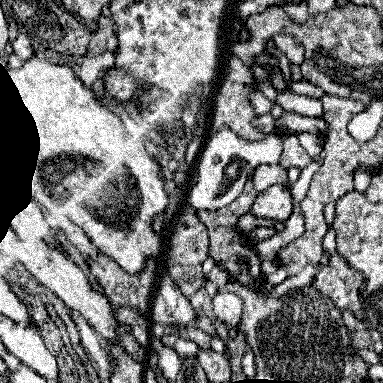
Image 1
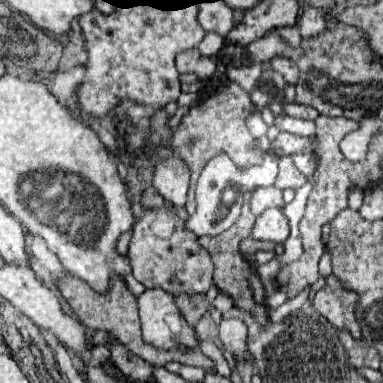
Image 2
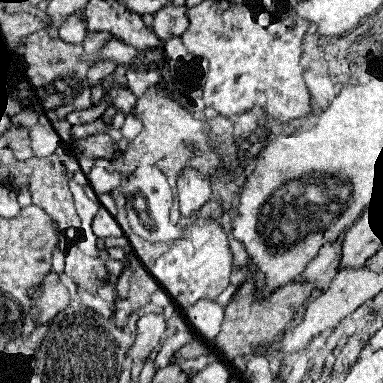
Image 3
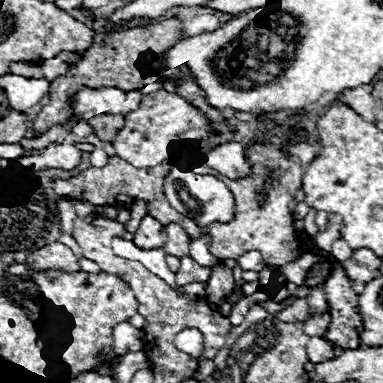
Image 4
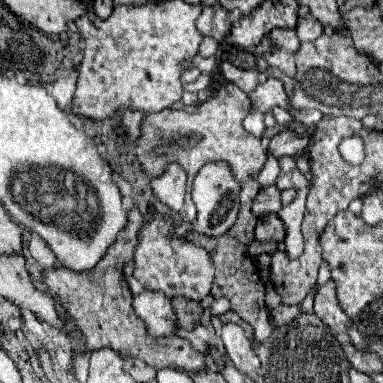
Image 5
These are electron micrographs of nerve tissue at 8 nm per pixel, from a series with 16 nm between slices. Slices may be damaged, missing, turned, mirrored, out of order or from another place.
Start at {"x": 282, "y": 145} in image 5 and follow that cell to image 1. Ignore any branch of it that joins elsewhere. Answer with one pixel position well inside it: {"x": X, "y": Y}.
{"x": 296, "y": 124}

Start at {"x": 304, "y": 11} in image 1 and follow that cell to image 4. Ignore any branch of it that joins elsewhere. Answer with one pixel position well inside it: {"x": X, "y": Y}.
{"x": 317, "y": 326}

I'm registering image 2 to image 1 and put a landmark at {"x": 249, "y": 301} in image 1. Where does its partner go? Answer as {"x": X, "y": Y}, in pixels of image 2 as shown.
{"x": 254, "y": 324}

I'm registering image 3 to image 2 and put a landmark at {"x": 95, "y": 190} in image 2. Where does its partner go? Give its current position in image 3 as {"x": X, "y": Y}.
{"x": 267, "y": 199}

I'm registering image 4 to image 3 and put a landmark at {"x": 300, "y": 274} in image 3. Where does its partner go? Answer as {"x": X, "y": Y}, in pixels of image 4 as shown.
{"x": 181, "y": 38}

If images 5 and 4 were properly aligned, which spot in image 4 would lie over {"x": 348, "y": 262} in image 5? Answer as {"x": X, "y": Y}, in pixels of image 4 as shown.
{"x": 87, "y": 291}

